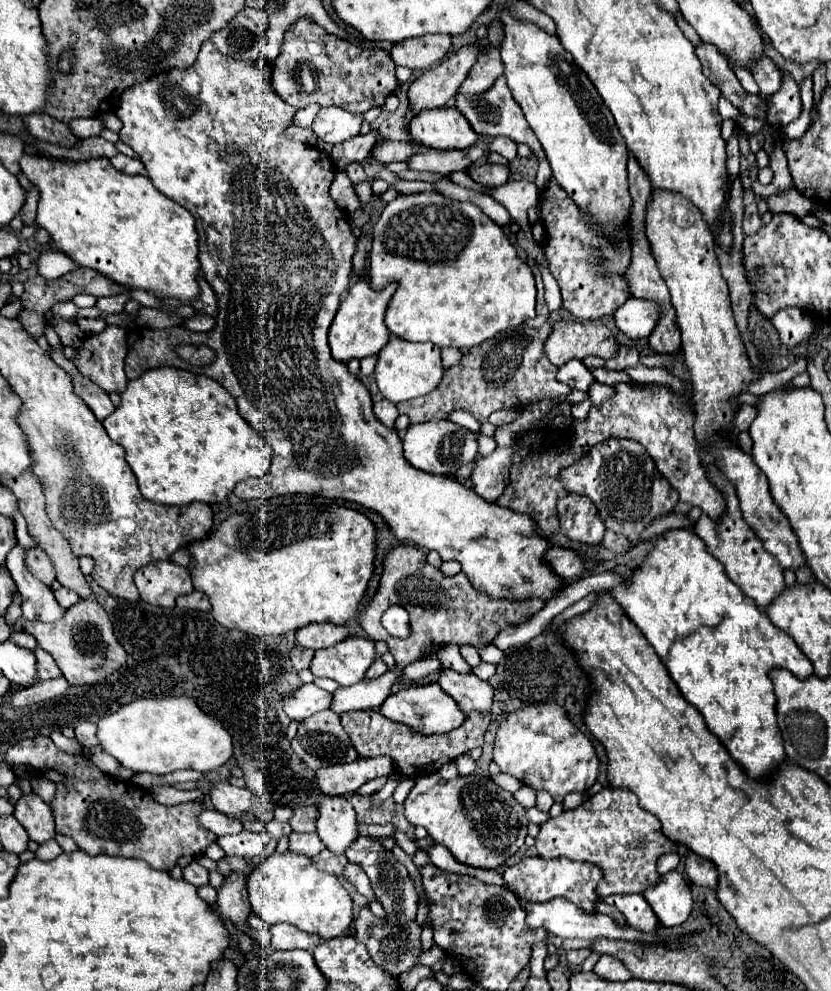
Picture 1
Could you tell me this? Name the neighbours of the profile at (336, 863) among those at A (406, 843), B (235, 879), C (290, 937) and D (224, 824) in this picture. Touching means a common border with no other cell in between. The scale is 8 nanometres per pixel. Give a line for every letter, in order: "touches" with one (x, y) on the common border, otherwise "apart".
A: apart
B: apart
C: apart
D: apart

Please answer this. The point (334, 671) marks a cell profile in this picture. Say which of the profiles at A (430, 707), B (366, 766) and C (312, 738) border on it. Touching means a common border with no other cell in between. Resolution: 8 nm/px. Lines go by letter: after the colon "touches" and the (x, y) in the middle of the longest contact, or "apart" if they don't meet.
A: apart
B: apart
C: apart

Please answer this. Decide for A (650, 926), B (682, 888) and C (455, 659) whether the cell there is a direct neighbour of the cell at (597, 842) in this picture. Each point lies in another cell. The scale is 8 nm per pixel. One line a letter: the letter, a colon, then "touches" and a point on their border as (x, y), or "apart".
A: touches (622, 894)
B: touches (651, 885)
C: apart

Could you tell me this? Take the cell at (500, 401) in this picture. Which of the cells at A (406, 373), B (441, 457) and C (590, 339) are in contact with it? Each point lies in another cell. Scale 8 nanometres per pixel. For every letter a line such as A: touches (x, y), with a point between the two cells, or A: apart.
A: touches (410, 399)
B: touches (428, 422)
C: touches (546, 352)

